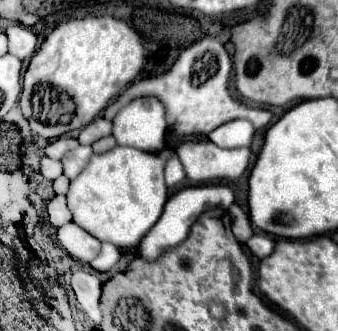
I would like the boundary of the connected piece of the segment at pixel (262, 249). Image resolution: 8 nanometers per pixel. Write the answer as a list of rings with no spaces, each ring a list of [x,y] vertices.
[[[252,235],[252,237],[246,241],[246,247],[248,247],[258,259],[264,259],[264,257],[268,257],[268,255],[274,251],[274,239],[272,239],[272,237],[264,237],[264,235]]]

